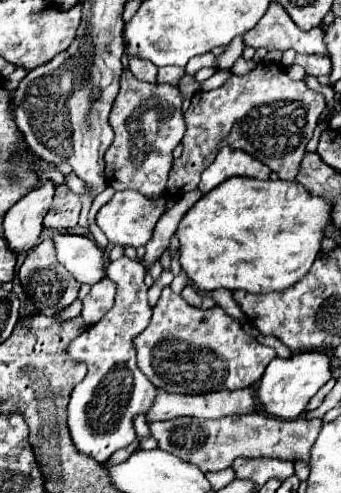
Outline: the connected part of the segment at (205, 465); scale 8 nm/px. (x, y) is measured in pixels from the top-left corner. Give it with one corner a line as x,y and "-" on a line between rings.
265,413
233,415
221,419
195,419
179,417
171,421
151,423
151,435
157,439
159,449
177,455
187,463
195,463
203,473
221,471
237,457
271,457
283,461
311,461
311,447
319,435
321,419
293,419
283,421

